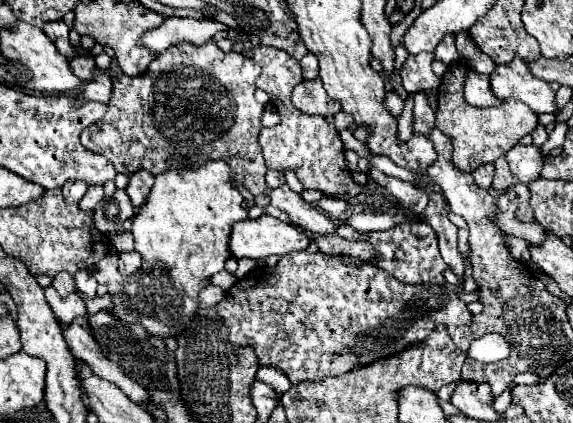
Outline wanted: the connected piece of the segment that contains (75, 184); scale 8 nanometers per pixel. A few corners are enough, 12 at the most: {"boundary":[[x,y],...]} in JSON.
{"boundary":[[82,180],[62,186],[64,200],[78,202],[88,190]]}

